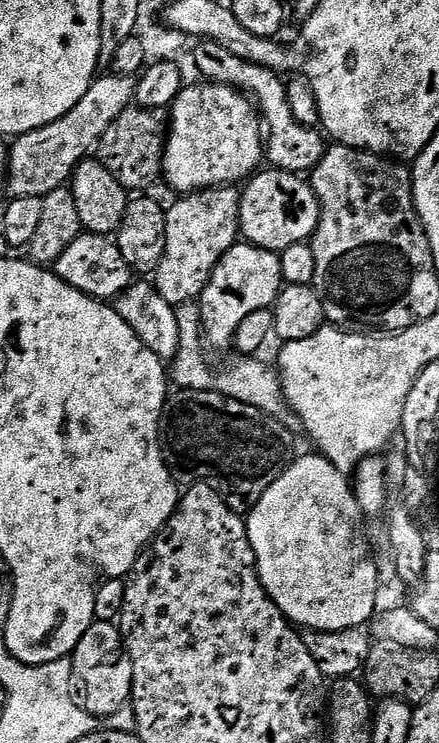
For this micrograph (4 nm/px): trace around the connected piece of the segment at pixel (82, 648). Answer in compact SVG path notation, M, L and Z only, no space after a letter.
M96 620L77 644L74 652L70 656L70 660L76 668L77 685L83 692L83 701L88 705L89 712L94 717L102 718L102 716L112 716L118 713L123 705L125 707L131 701L133 662L127 654L124 636L121 634L121 630L117 623L113 622L112 624L110 622Z

